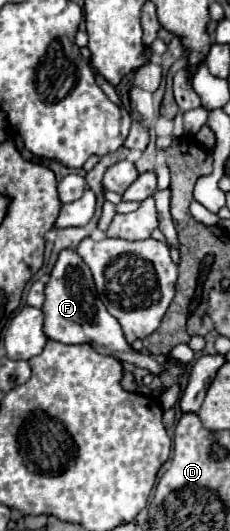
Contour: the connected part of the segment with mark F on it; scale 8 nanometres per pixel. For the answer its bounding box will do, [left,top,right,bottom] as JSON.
[44,250,166,374]

